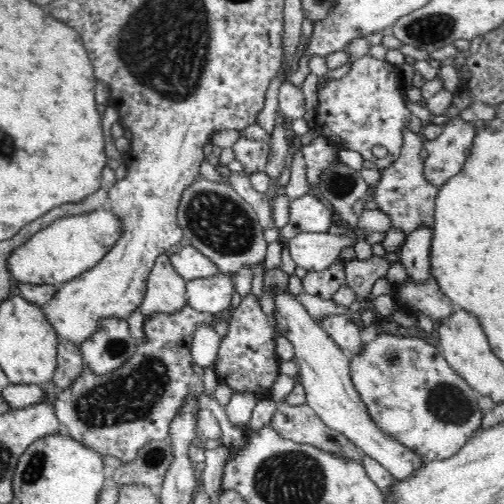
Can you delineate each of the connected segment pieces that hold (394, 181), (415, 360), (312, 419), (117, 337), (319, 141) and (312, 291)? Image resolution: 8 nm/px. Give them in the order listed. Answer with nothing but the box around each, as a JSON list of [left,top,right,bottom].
[[371,131,438,235],[347,334,483,460],[270,399,363,463],[81,317,136,375],[301,135,337,184],[301,261,346,301]]

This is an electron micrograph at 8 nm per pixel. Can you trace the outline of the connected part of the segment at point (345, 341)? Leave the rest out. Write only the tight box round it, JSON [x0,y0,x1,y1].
[316,315,362,353]

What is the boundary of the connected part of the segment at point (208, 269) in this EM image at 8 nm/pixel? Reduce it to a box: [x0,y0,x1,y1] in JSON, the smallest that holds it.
[170,245,220,281]

